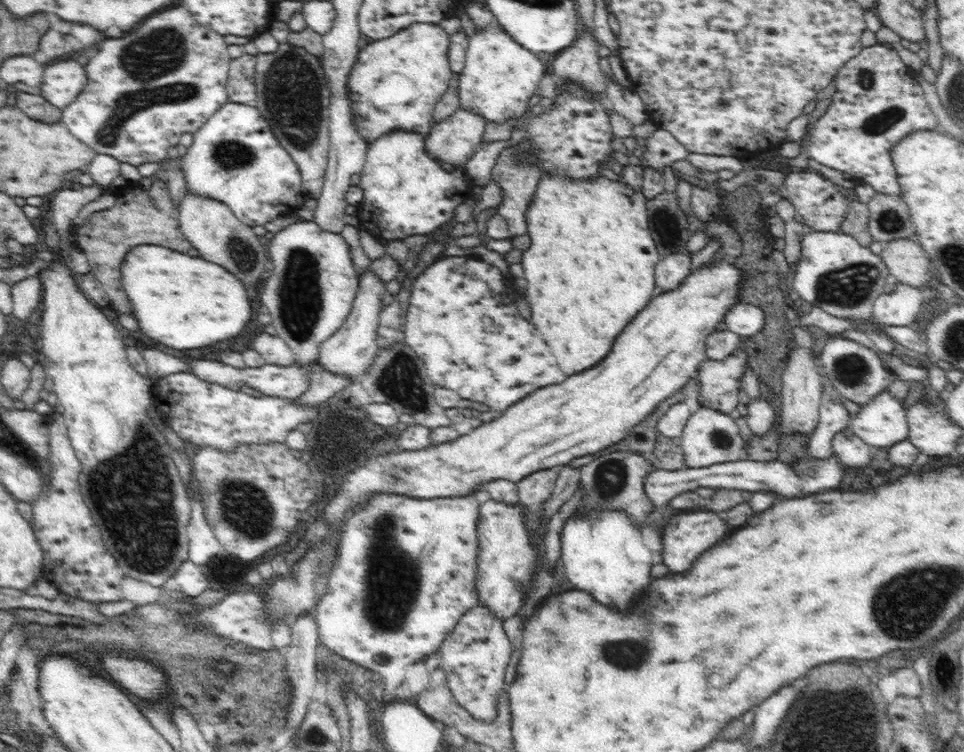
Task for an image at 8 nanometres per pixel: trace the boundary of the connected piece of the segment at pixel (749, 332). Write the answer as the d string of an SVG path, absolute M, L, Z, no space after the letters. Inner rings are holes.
M738 302L728 309L723 321L730 332L741 338L752 338L764 328L765 316L761 308Z

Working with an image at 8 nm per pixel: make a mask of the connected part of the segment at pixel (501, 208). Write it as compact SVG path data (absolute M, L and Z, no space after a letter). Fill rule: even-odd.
M518 145L502 149L501 153L497 156L495 167L491 170L491 179L504 192L502 202L497 207L497 214L502 215L509 226L508 238L504 240L495 239L496 252L502 255L514 249L511 242L512 237L526 234L526 219L524 214L528 210L527 206L531 203L537 189L538 181L542 176L542 169L540 167L524 163L524 161L516 161L516 152L518 152Z

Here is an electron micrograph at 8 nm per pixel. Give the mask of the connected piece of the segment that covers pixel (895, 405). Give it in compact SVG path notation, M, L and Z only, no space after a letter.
M886 390L854 414L850 429L870 446L889 448L907 438L909 424L906 415L902 401Z

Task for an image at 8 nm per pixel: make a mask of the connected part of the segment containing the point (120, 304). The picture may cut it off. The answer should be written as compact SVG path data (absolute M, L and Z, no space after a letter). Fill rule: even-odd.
M162 176L155 178L148 190L143 189L139 182L130 181L123 187L112 188L112 193L116 198L115 205L110 209L92 213L88 222L76 229L76 243L90 263L90 272L100 282L106 294L104 303L120 313L132 314L131 304L126 300L121 281L120 264L124 262L122 254L138 244L156 244L178 252L186 252L190 244L180 232L177 205L172 204L167 181ZM164 218L166 218L166 226L158 226L164 222Z

